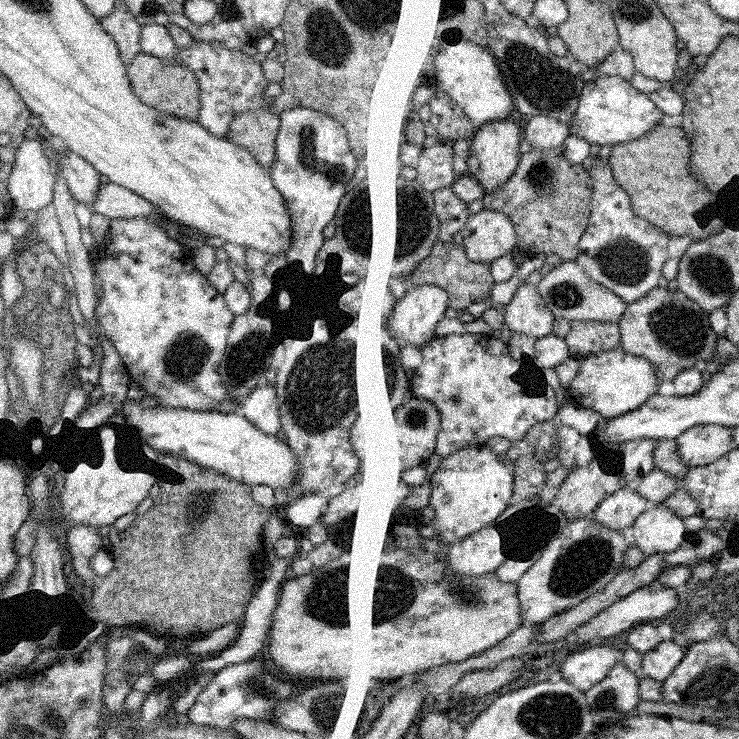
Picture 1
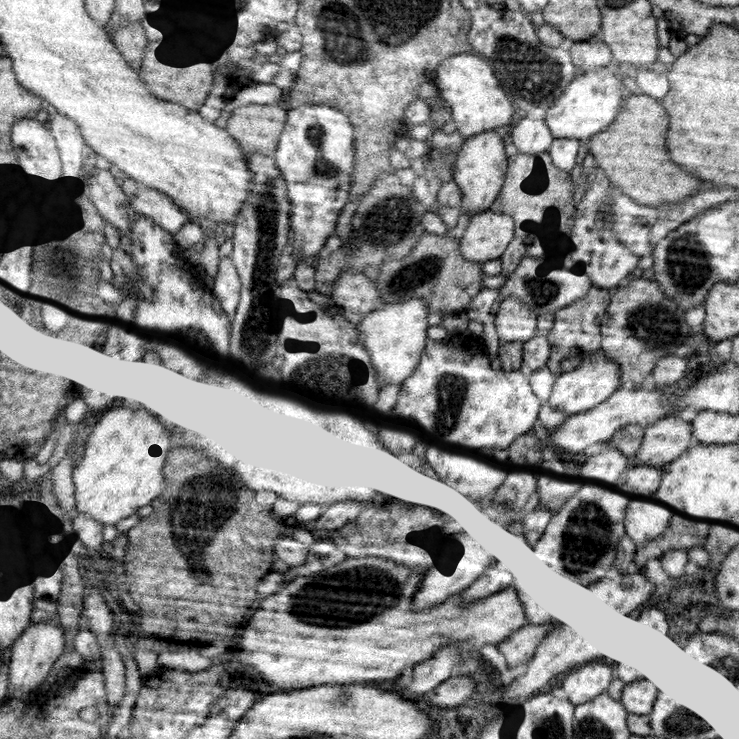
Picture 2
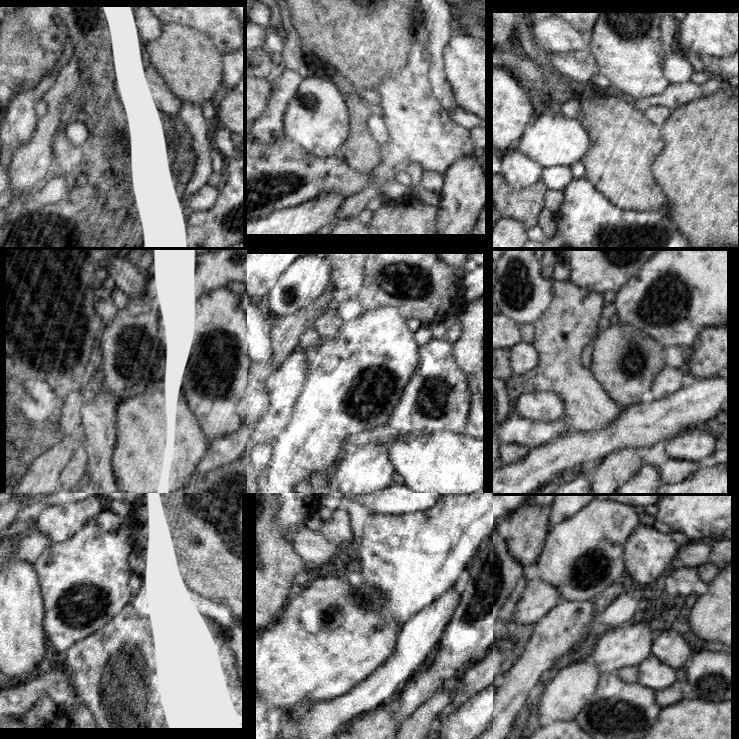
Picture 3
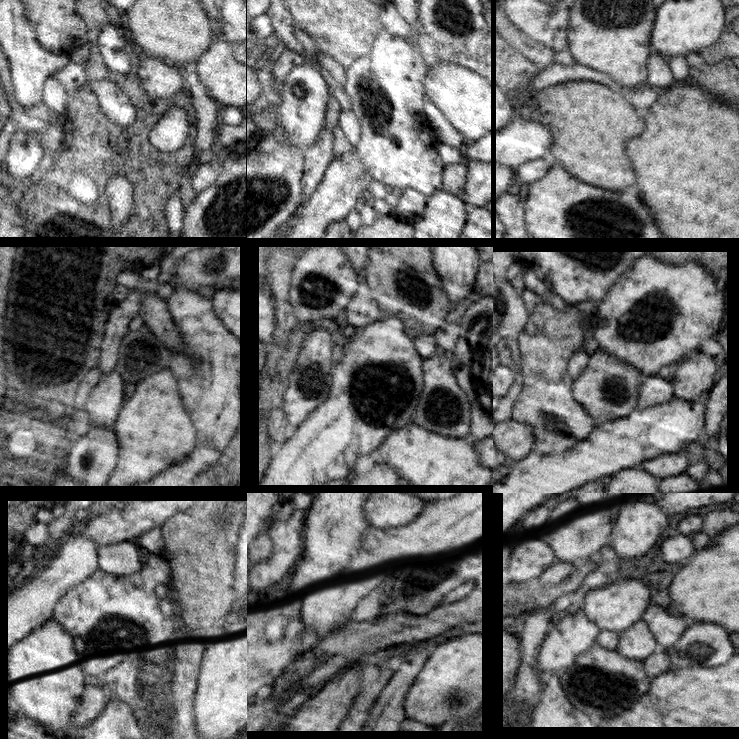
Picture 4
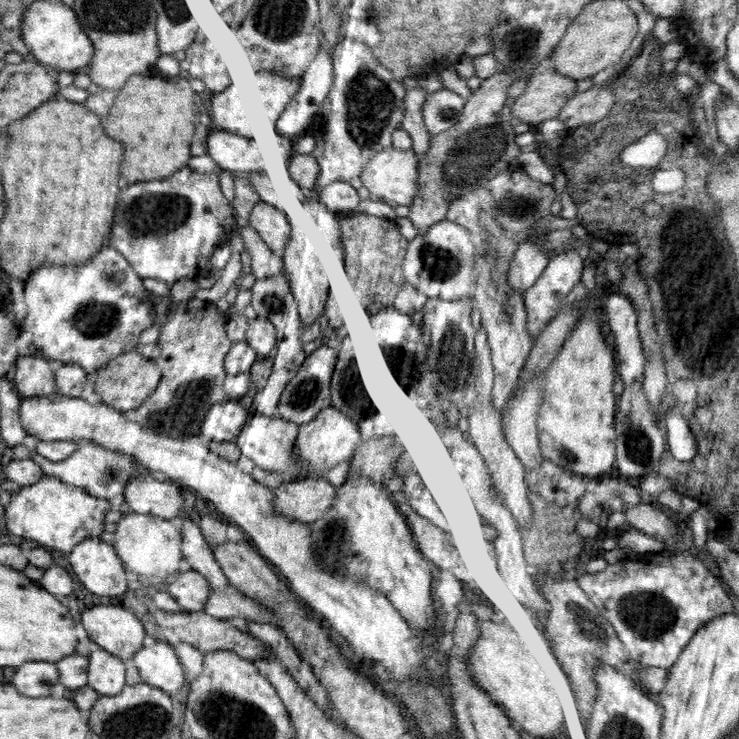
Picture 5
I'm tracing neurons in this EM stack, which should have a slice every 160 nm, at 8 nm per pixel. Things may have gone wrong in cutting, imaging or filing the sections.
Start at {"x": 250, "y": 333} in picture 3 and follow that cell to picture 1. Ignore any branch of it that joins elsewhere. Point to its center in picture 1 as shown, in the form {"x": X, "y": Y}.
{"x": 259, "y": 407}

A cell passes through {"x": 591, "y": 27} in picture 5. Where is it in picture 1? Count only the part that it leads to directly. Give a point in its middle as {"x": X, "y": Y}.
{"x": 173, "y": 90}

